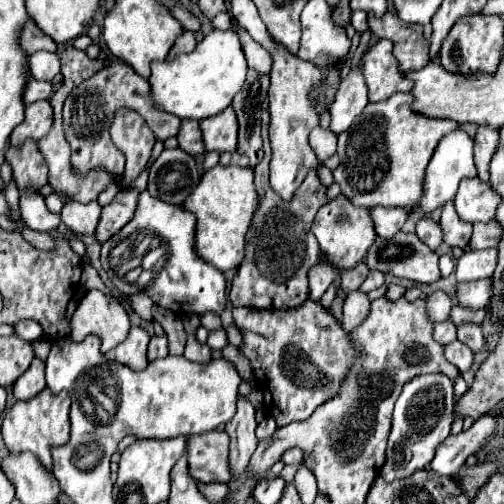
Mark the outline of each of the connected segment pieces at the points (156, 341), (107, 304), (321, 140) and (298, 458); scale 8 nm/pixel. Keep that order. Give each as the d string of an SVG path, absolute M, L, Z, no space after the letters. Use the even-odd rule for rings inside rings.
M154 335L150 339L150 345L148 345L148 359L154 361L158 357L166 357L168 355L168 339L166 335Z
M88 291L70 325L70 337L74 341L82 341L86 335L98 335L102 339L102 353L106 353L128 337L130 317L114 297L102 291Z
M316 127L310 135L310 147L316 153L320 165L324 165L324 161L336 153L336 135L332 131Z
M288 449L284 455L282 455L282 461L286 465L302 465L304 463L304 451L302 449Z

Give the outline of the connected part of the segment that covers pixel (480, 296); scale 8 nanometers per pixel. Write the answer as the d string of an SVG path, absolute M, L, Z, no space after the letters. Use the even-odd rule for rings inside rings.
M478 279L468 283L458 283L458 299L460 305L468 305L470 309L482 309L488 307L492 299L492 279Z

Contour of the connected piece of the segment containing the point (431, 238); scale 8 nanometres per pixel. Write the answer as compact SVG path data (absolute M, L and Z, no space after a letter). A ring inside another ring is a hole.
M424 217L418 221L416 225L416 235L420 237L420 241L424 241L432 251L436 251L442 245L442 227L440 223L436 223L432 217Z

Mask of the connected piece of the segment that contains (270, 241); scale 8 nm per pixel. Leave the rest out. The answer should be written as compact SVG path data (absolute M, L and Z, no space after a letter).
M268 107L262 111L262 139L264 159L254 169L254 183L260 197L260 207L252 219L246 235L246 259L238 267L232 281L230 301L234 307L256 307L256 309L294 309L308 299L308 271L314 265L326 263L322 251L310 231L316 211L328 203L326 187L320 183L316 169L310 169L292 201L282 201L268 183L268 163L272 151L270 146L270 113Z

